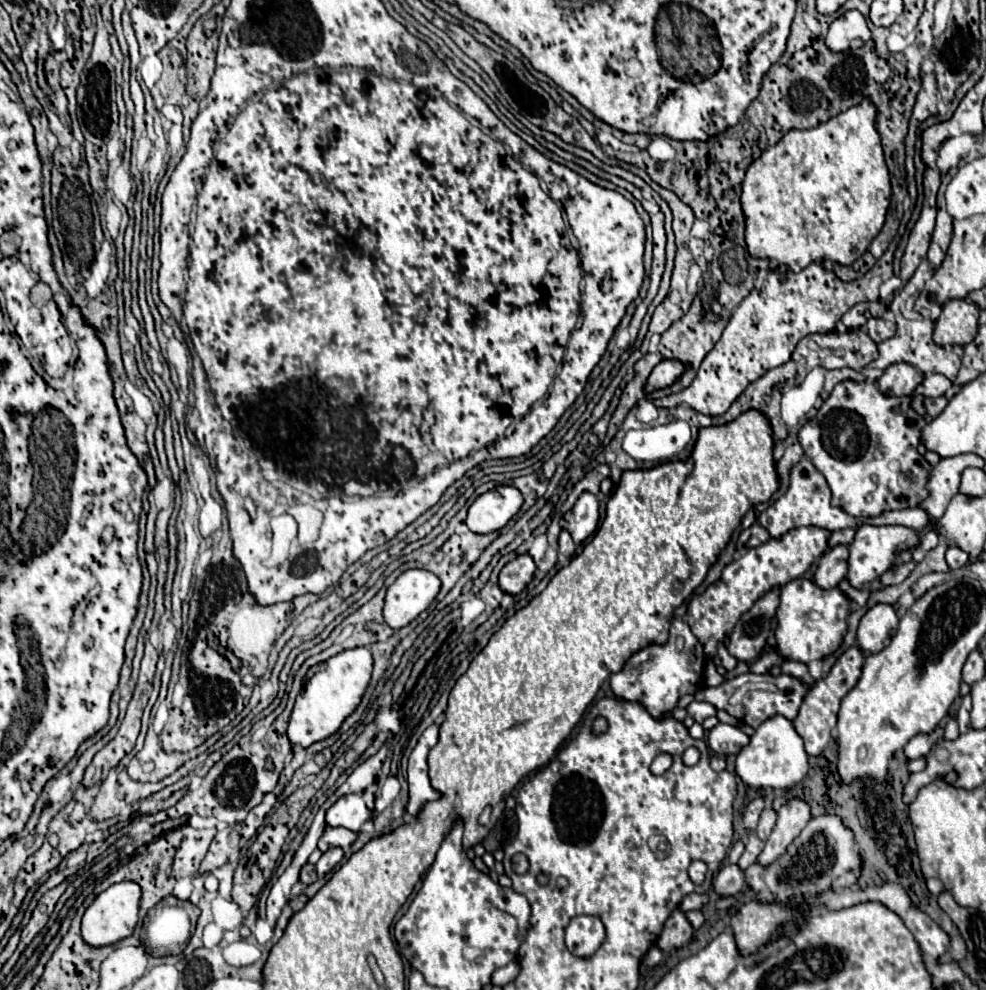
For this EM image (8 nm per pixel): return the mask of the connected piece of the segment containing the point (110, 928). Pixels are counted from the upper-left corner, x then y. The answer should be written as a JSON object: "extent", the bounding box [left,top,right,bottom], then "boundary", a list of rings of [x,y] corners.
{"extent":[81,882,141,948],"boundary":[[[119,882],[103,890],[93,904],[85,910],[83,922],[81,922],[81,938],[95,948],[115,944],[127,936],[133,934],[137,924],[137,912],[139,912],[139,900],[141,900],[141,888],[135,882]]]}

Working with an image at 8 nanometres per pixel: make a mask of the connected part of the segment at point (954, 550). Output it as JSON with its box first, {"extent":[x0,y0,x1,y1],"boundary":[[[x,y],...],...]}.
{"extent":[945,546,969,570],"boundary":[[[949,546],[949,548],[947,548],[947,554],[945,554],[945,560],[947,560],[947,564],[949,564],[951,570],[957,570],[957,568],[961,568],[963,564],[967,564],[969,554],[965,554],[959,546]]]}

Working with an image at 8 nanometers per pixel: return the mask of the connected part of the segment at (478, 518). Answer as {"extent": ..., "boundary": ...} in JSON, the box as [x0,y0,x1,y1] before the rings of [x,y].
{"extent":[465,486,523,534],"boundary":[[[497,486],[481,494],[467,510],[465,524],[471,532],[489,534],[501,530],[523,506],[521,492],[515,486]]]}

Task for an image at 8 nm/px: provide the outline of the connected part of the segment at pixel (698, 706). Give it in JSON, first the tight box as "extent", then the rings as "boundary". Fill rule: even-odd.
{"extent":[687,700,715,722],"boundary":[[[693,700],[687,708],[687,716],[691,716],[695,722],[703,722],[705,718],[709,718],[709,716],[715,716],[715,708],[711,706],[711,704],[707,704],[707,702],[697,702],[697,700]]]}

